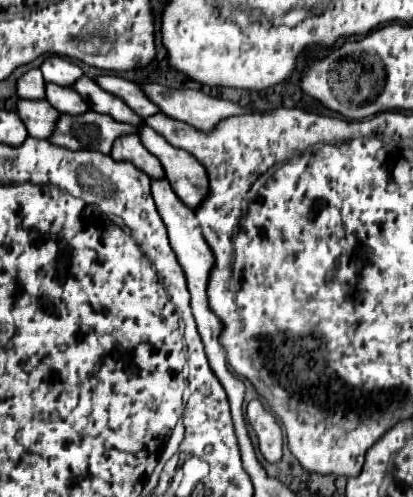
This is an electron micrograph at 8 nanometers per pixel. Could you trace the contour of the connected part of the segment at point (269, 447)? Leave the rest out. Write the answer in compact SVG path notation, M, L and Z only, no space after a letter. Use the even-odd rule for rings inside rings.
M254 398L248 404L246 416L258 436L258 446L260 446L262 456L268 462L278 462L282 458L282 430L276 418L262 406L258 398Z

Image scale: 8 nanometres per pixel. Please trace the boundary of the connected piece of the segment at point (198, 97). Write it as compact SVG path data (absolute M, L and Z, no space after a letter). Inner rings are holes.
M146 84L142 88L146 96L152 102L156 102L166 116L186 122L200 132L212 132L218 126L218 122L230 116L242 116L254 112L230 100L208 96L200 90L170 90L160 84Z

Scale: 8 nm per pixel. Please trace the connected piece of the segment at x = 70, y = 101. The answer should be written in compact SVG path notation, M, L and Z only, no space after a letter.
M46 84L46 100L58 112L66 112L66 114L72 114L72 116L78 116L78 114L84 114L84 112L90 110L86 100L82 100L82 96L74 88Z

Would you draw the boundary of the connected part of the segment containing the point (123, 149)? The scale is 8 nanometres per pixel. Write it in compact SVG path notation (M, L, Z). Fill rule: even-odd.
M122 136L122 140L116 140L110 156L116 162L122 162L122 160L132 162L136 168L146 172L152 180L164 178L164 168L160 164L160 160L142 146L138 136Z

